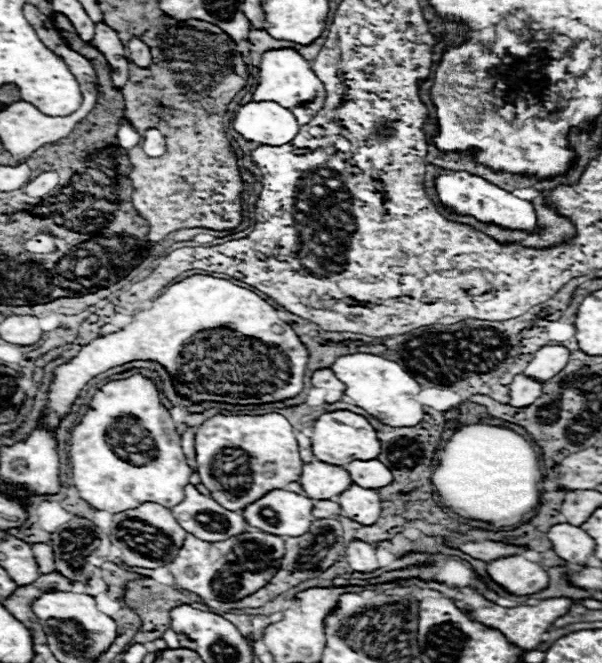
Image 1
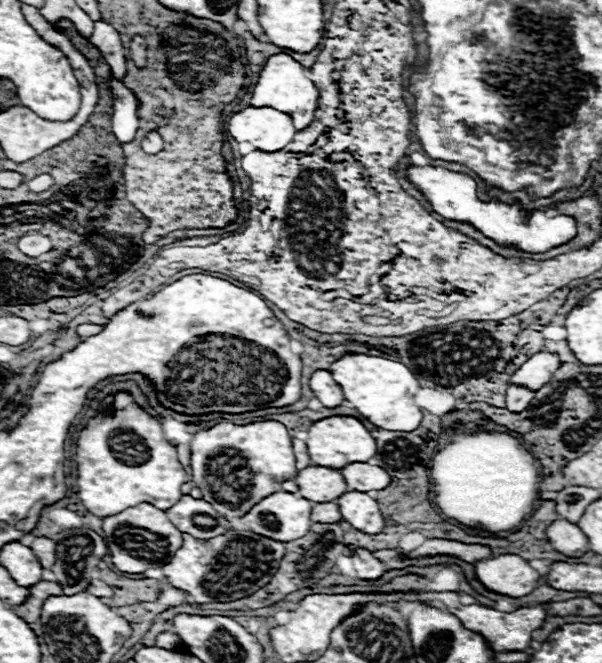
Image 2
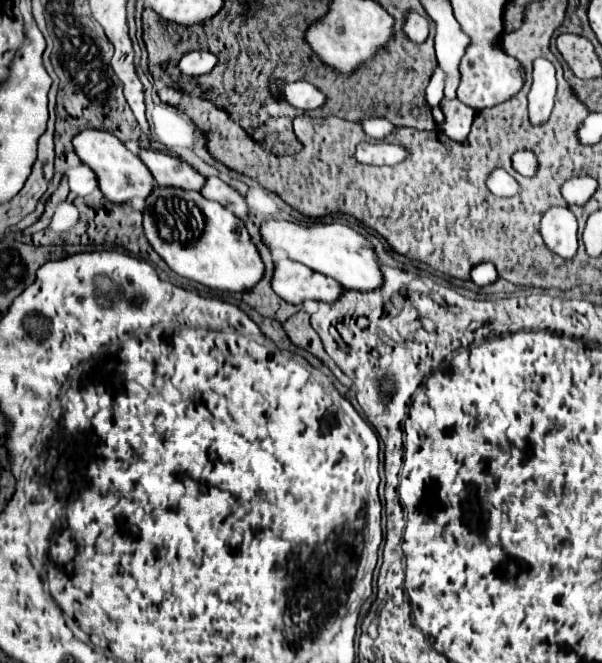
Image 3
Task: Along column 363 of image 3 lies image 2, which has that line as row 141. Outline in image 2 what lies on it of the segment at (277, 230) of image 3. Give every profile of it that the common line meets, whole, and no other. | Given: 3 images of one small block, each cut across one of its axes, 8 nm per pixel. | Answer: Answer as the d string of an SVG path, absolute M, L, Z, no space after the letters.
M248 106L230 118L228 134L236 142L250 142L256 150L278 152L288 142L292 142L296 128L288 114L280 114L268 106Z

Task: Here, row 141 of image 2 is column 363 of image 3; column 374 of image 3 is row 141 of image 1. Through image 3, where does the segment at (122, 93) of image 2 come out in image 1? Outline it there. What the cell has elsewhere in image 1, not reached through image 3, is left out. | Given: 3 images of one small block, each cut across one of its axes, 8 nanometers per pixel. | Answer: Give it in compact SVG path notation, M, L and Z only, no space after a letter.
M122 120L120 128L118 128L118 132L116 132L116 138L118 138L118 142L120 142L120 146L122 146L124 150L132 150L132 148L140 142L140 134L130 126L128 120Z

